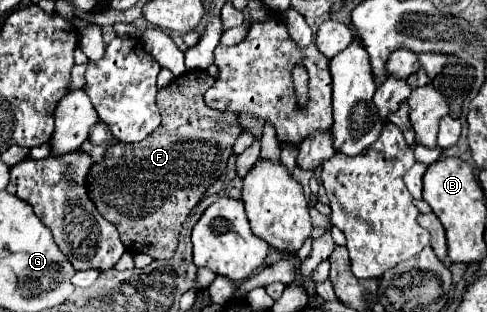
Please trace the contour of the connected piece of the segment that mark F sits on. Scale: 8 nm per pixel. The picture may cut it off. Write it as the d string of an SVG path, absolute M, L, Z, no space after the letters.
M188 71L176 77L168 87L158 91L156 103L162 115L162 123L146 141L138 145L114 141L106 147L104 157L90 167L86 177L86 189L96 209L102 213L106 221L110 221L124 243L132 253L146 253L154 259L170 259L178 247L178 235L182 223L194 209L194 205L202 199L206 189L222 175L226 163L232 155L232 145L240 135L238 117L234 113L218 113L204 105L204 91L212 87L214 79L204 71Z

